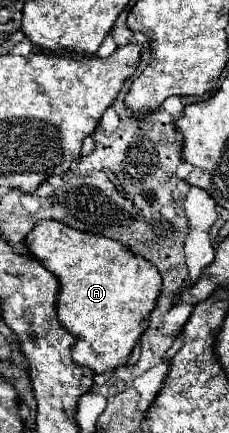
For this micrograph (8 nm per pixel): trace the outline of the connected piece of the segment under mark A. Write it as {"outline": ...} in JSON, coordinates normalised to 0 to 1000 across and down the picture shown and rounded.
{"outline":[[[166,510],[114,547],[114,570],[262,649],[253,737],[332,778],[332,792],[314,801],[323,838],[393,848],[410,861],[454,861],[463,852],[550,843],[585,797],[611,788],[611,774],[655,751],[655,723],[707,672],[707,640],[690,621],[629,594],[585,589],[550,566],[515,557],[437,547],[419,538],[358,538],[332,529],[314,533],[314,524],[262,510]]]}

